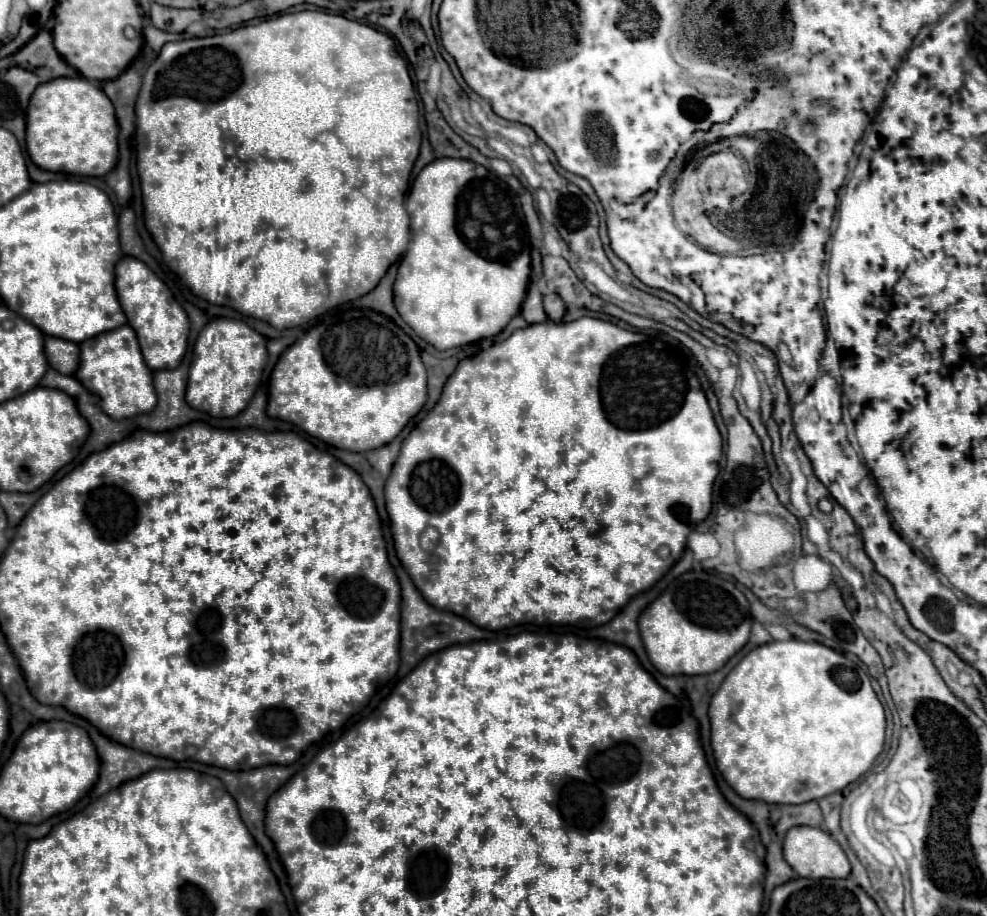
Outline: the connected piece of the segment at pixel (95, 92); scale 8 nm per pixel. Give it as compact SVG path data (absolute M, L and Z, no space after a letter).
M59 77L39 85L29 101L27 109L27 155L31 161L55 173L83 175L83 177L103 177L109 173L117 161L117 119L109 97L85 77Z

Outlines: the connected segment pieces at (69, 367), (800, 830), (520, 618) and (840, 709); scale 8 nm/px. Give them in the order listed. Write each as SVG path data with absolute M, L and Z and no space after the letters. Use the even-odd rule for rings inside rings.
M45 337L45 353L49 365L63 373L63 375L73 375L79 363L79 345L57 339L57 337Z
M795 827L787 831L787 837L783 841L783 859L791 865L791 869L799 877L809 877L809 879L843 879L849 875L851 867L841 851L839 843L823 829L817 827Z
M581 317L571 323L545 321L517 329L505 341L457 365L455 373L445 383L439 403L403 441L385 483L385 501L397 557L429 605L451 611L477 627L493 631L545 621L590 621L592 627L597 627L607 623L633 595L649 589L675 565L685 549L687 535L711 511L713 481L719 473L719 459L723 453L721 433L713 421L705 393L689 363L683 361L675 349L675 343L663 337L647 337L595 317ZM425 527L435 527L441 535L431 551L423 551L419 545Z
M799 639L771 641L771 643L759 645L753 651L749 651L743 657L743 661L725 677L719 691L713 695L713 699L709 703L709 721L711 721L711 747L713 747L715 761L717 761L717 769L721 771L723 779L743 799L757 799L757 801L765 801L765 803L799 805L799 803L827 797L835 791L847 787L849 783L857 781L865 771L869 771L875 757L881 753L883 741L885 741L885 711L871 687L871 679L869 679L867 671L863 671L859 665L849 661L845 655L833 651L831 647L825 647L821 643L799 641Z

